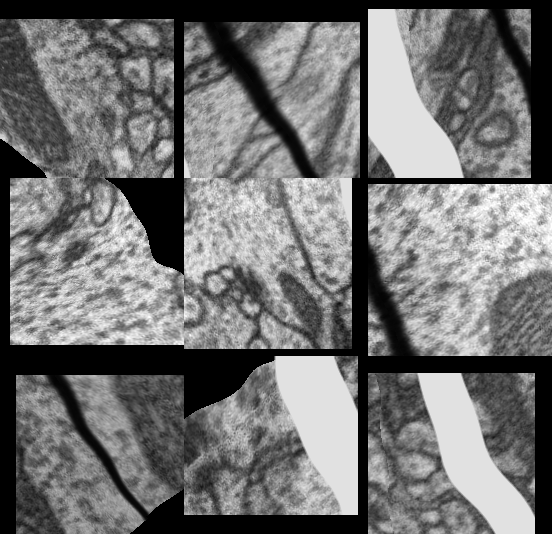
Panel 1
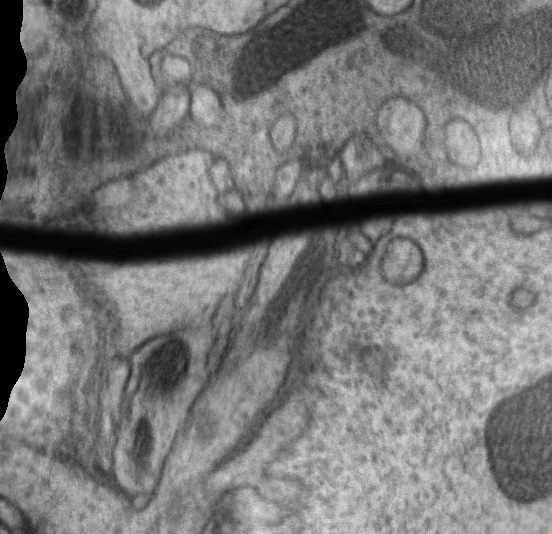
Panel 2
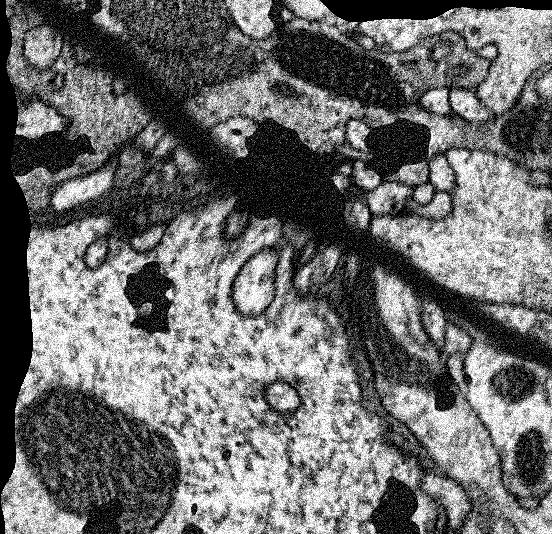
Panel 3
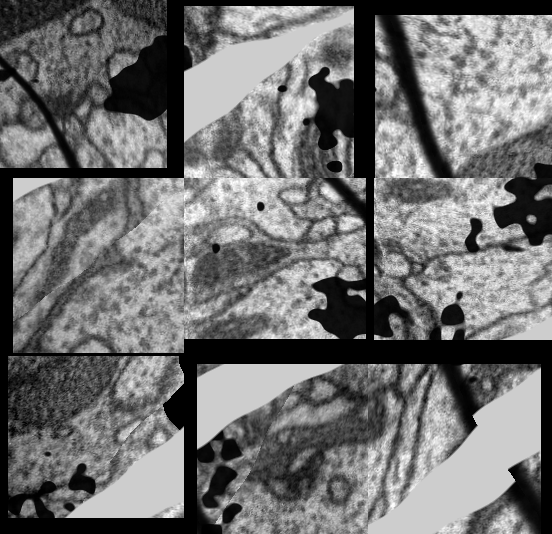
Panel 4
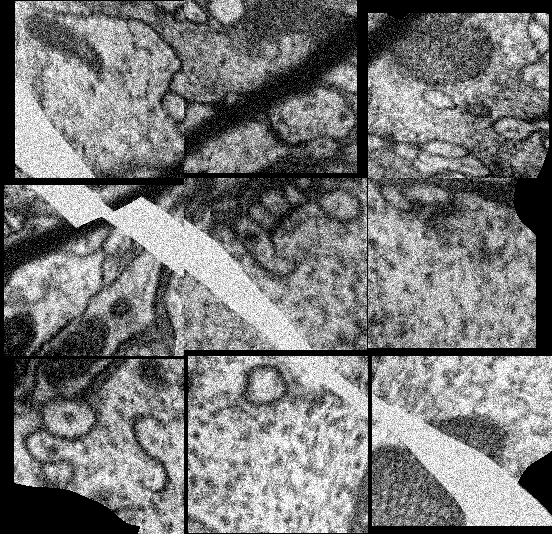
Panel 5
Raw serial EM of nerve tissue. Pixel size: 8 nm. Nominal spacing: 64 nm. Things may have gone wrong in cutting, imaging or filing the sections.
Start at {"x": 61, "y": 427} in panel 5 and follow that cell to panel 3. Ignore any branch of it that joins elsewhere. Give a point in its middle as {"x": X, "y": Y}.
{"x": 458, "y": 508}

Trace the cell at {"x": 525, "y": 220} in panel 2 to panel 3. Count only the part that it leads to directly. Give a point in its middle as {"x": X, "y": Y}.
{"x": 149, "y": 238}

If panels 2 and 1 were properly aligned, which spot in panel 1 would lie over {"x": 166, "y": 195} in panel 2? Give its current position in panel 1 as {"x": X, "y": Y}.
{"x": 193, "y": 229}

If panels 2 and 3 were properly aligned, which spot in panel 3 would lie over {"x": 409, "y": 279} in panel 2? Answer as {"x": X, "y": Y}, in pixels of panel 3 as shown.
{"x": 239, "y": 307}

